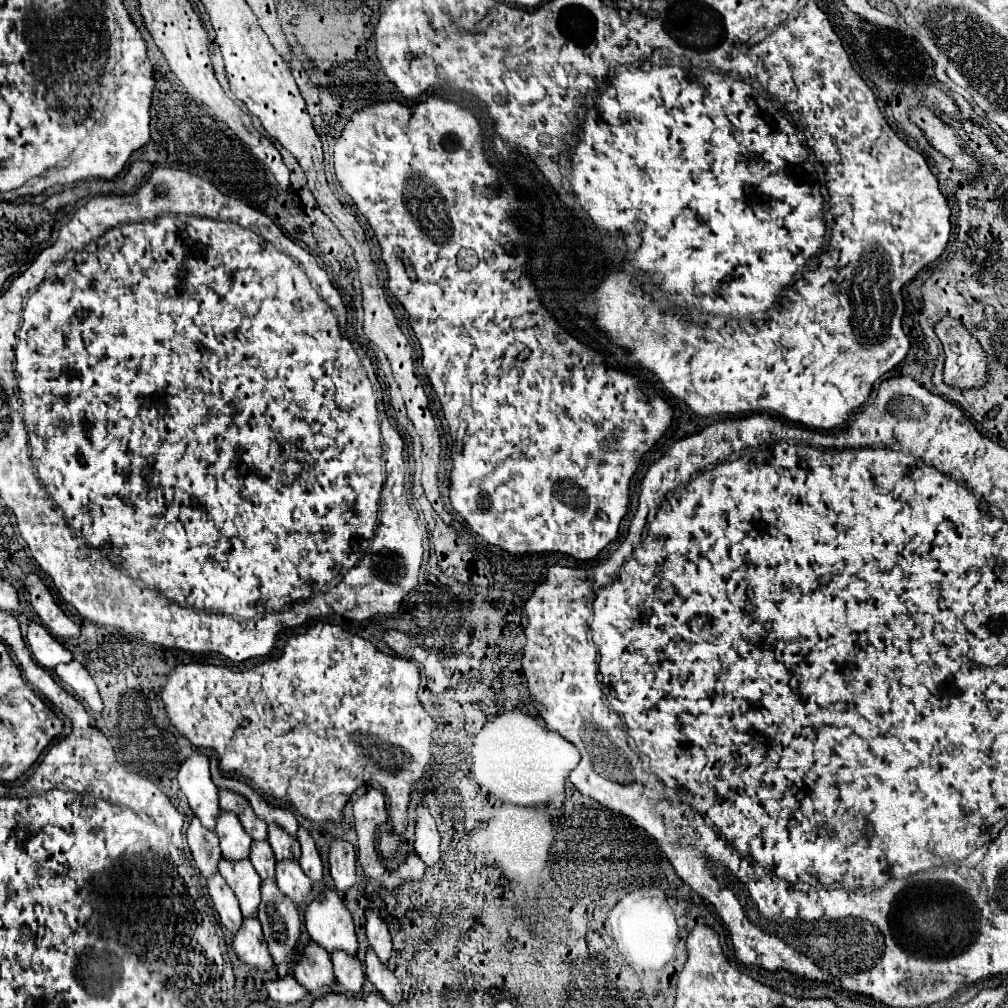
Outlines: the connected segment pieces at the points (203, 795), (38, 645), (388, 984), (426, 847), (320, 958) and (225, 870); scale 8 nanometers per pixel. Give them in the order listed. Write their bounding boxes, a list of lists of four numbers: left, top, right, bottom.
[[176,753,220,831],[26,623,72,669],[364,949,402,1005],[414,805,440,865],[294,943,334,991],[218,857,260,915]]

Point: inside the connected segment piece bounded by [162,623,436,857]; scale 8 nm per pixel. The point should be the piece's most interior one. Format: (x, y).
(304, 728)

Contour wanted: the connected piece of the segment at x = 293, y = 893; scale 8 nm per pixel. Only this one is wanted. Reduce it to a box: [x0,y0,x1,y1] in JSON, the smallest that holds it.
[276,859,312,903]

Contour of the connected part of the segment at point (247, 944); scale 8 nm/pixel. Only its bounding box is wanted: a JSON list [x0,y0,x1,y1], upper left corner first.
[234,917,274,971]

